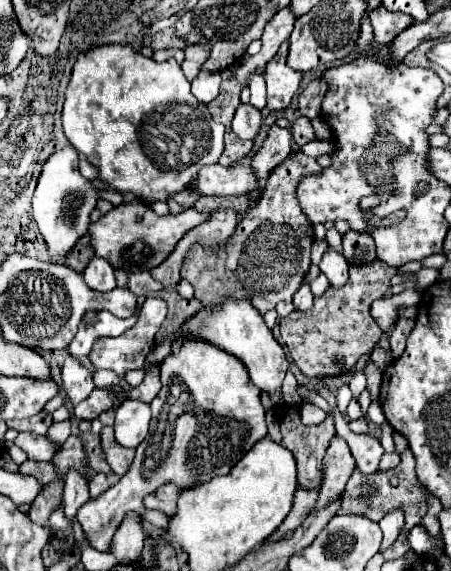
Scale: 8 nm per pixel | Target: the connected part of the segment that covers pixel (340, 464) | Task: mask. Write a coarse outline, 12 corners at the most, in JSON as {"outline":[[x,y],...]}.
{"outline":[[334,436],[324,456],[322,488],[314,510],[342,494],[356,462]]}

